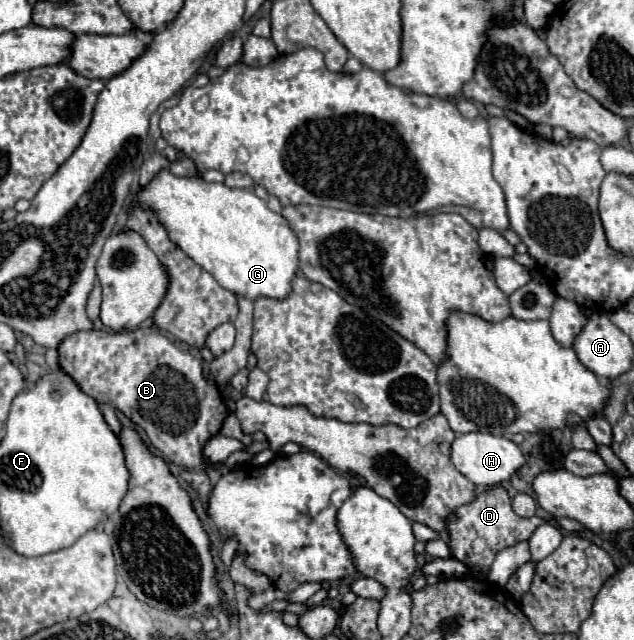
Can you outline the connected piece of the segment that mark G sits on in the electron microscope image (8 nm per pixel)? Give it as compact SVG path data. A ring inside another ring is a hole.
M162 170L146 188L138 190L136 200L142 208L150 208L158 214L170 234L170 240L178 244L196 264L210 272L222 288L252 302L260 296L284 300L292 292L292 280L300 274L298 238L294 236L288 220L282 214L272 212L254 192L228 188L226 184L206 184L200 176L178 178L168 170Z

